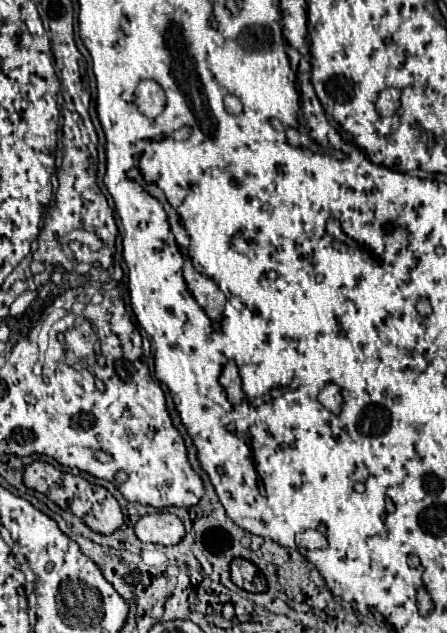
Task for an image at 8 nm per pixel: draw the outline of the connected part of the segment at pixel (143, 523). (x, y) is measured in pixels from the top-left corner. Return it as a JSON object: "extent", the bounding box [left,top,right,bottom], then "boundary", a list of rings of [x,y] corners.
{"extent":[135,512,185,546],"boundary":[[[155,512],[155,514],[141,516],[137,520],[135,534],[141,542],[171,546],[171,544],[177,544],[185,536],[185,528],[175,514]]]}

